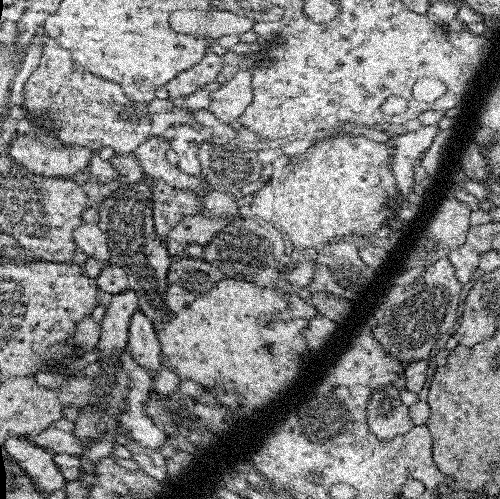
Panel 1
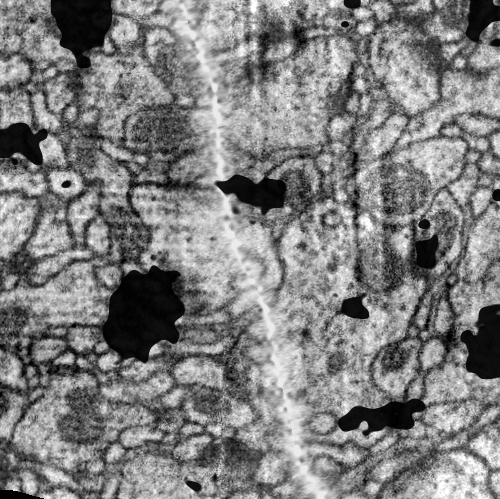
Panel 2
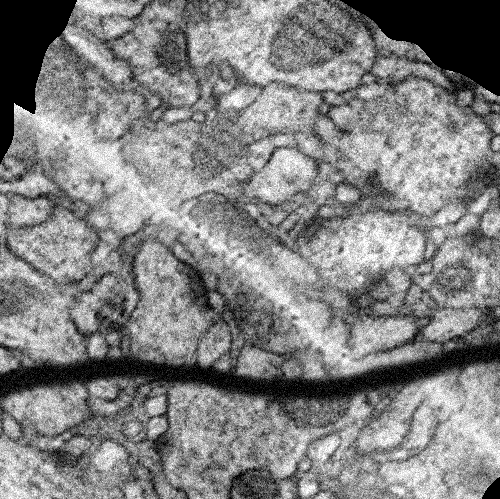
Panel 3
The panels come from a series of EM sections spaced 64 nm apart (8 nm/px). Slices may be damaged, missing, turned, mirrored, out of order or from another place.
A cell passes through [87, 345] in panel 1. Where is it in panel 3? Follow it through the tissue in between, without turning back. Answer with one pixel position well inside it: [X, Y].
[62, 246]

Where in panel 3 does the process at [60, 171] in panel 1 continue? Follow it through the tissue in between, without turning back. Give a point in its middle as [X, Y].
[103, 59]

